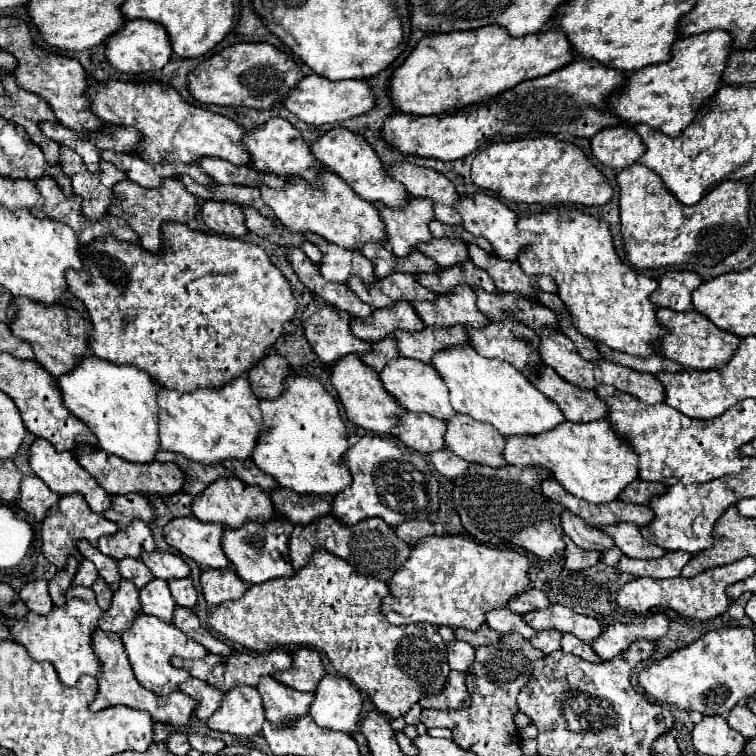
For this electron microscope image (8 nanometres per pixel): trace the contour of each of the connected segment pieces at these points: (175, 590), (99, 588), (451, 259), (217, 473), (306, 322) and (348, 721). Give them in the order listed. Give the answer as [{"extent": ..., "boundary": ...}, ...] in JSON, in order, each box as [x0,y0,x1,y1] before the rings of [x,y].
[{"extent":[168,578,198,610],"boundary":[[[180,578],[180,580],[170,580],[168,582],[170,586],[170,592],[176,600],[178,606],[184,606],[184,608],[190,608],[194,610],[196,608],[196,602],[198,602],[198,592],[192,584],[190,578]]]},{"extent":[92,578,112,610],"boundary":[[[102,578],[96,580],[96,584],[92,586],[94,594],[96,594],[96,602],[100,602],[102,610],[108,610],[112,606],[112,590],[106,586],[106,582]]]},{"extent":[418,238,470,270],"boundary":[[[434,238],[432,242],[418,246],[418,250],[422,254],[430,256],[432,260],[436,260],[440,264],[440,268],[444,268],[444,270],[470,260],[468,246],[462,240],[436,240]]]},{"extent":[156,450,232,496],"boundary":[[[160,450],[156,460],[160,462],[174,462],[180,466],[180,470],[186,474],[186,480],[188,484],[184,486],[184,492],[186,494],[192,494],[192,496],[200,496],[212,482],[216,482],[218,478],[230,478],[232,472],[228,472],[224,466],[216,466],[216,468],[208,468],[208,466],[202,466],[202,464],[196,464],[192,460],[184,460],[184,456],[176,456],[172,452],[164,452]]]},{"extent":[302,300,372,364],"boundary":[[[314,300],[302,314],[304,336],[324,364],[338,362],[348,354],[364,356],[372,344],[358,340],[350,330],[350,314],[328,306],[324,300]]]},{"extent":[310,674,364,734],"boundary":[[[326,674],[316,692],[310,716],[322,728],[354,734],[364,706],[362,692],[344,676]]]}]

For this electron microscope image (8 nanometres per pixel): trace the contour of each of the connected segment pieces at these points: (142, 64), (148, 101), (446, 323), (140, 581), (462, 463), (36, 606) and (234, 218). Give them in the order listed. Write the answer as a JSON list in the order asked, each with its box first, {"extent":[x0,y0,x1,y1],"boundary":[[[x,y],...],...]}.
[{"extent":[106,20,172,74],"boundary":[[[126,20],[122,28],[116,32],[116,36],[106,38],[106,60],[112,68],[126,72],[126,74],[142,74],[142,72],[154,72],[166,66],[166,62],[172,56],[168,36],[164,28],[156,22],[148,20]]]},{"extent":[90,82,252,166],"boundary":[[[108,82],[108,84],[94,84],[90,86],[90,100],[92,100],[92,112],[104,120],[106,124],[116,124],[116,126],[134,126],[142,132],[144,140],[140,142],[140,152],[138,156],[150,164],[166,164],[168,160],[178,160],[182,164],[198,164],[202,158],[222,158],[228,160],[236,166],[252,166],[252,156],[244,148],[244,134],[246,130],[236,124],[234,120],[214,114],[204,106],[198,104],[188,104],[186,100],[180,98],[180,94],[158,82],[150,84],[132,84],[132,82]]]},{"extent":[412,288,488,328],"boundary":[[[456,288],[448,296],[438,296],[436,304],[420,302],[412,304],[426,326],[450,328],[456,324],[470,328],[488,326],[488,318],[476,306],[476,294],[472,288]]]},{"extent":[118,558,154,590],"boundary":[[[124,558],[124,560],[120,560],[120,562],[118,562],[118,566],[120,566],[120,574],[122,574],[122,578],[132,580],[132,582],[136,584],[136,588],[138,588],[138,590],[142,590],[148,582],[152,582],[152,580],[154,580],[152,572],[150,572],[150,570],[148,570],[140,560]]]},{"extent":[430,448,470,480],"boundary":[[[448,448],[430,454],[430,462],[434,464],[434,468],[436,468],[442,476],[446,476],[446,478],[450,478],[450,480],[466,474],[466,470],[468,470],[468,466],[470,466],[466,460],[462,460],[460,456],[456,456],[456,454],[454,454],[452,450],[448,450]]]},{"extent":[20,580,52,616],"boundary":[[[36,580],[26,584],[20,590],[20,598],[24,600],[24,604],[28,606],[30,612],[38,614],[38,616],[46,616],[52,612],[52,600],[48,596],[48,584],[44,580]]]},{"extent":[202,200,248,238],"boundary":[[[208,200],[202,206],[202,218],[212,232],[222,234],[222,236],[242,238],[248,232],[244,224],[244,212],[236,204]]]}]

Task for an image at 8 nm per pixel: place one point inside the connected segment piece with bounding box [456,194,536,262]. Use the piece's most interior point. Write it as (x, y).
(483, 215)

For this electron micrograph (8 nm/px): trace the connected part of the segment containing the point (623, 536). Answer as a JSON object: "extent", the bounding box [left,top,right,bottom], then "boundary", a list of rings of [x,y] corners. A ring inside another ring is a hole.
{"extent":[602,522,666,560],"boundary":[[[620,522],[620,524],[612,524],[612,526],[604,526],[602,530],[608,532],[614,538],[616,546],[628,558],[654,560],[654,558],[662,558],[666,554],[664,548],[660,548],[660,546],[650,544],[648,540],[644,540],[644,536],[640,534],[640,528],[636,524]]]}

